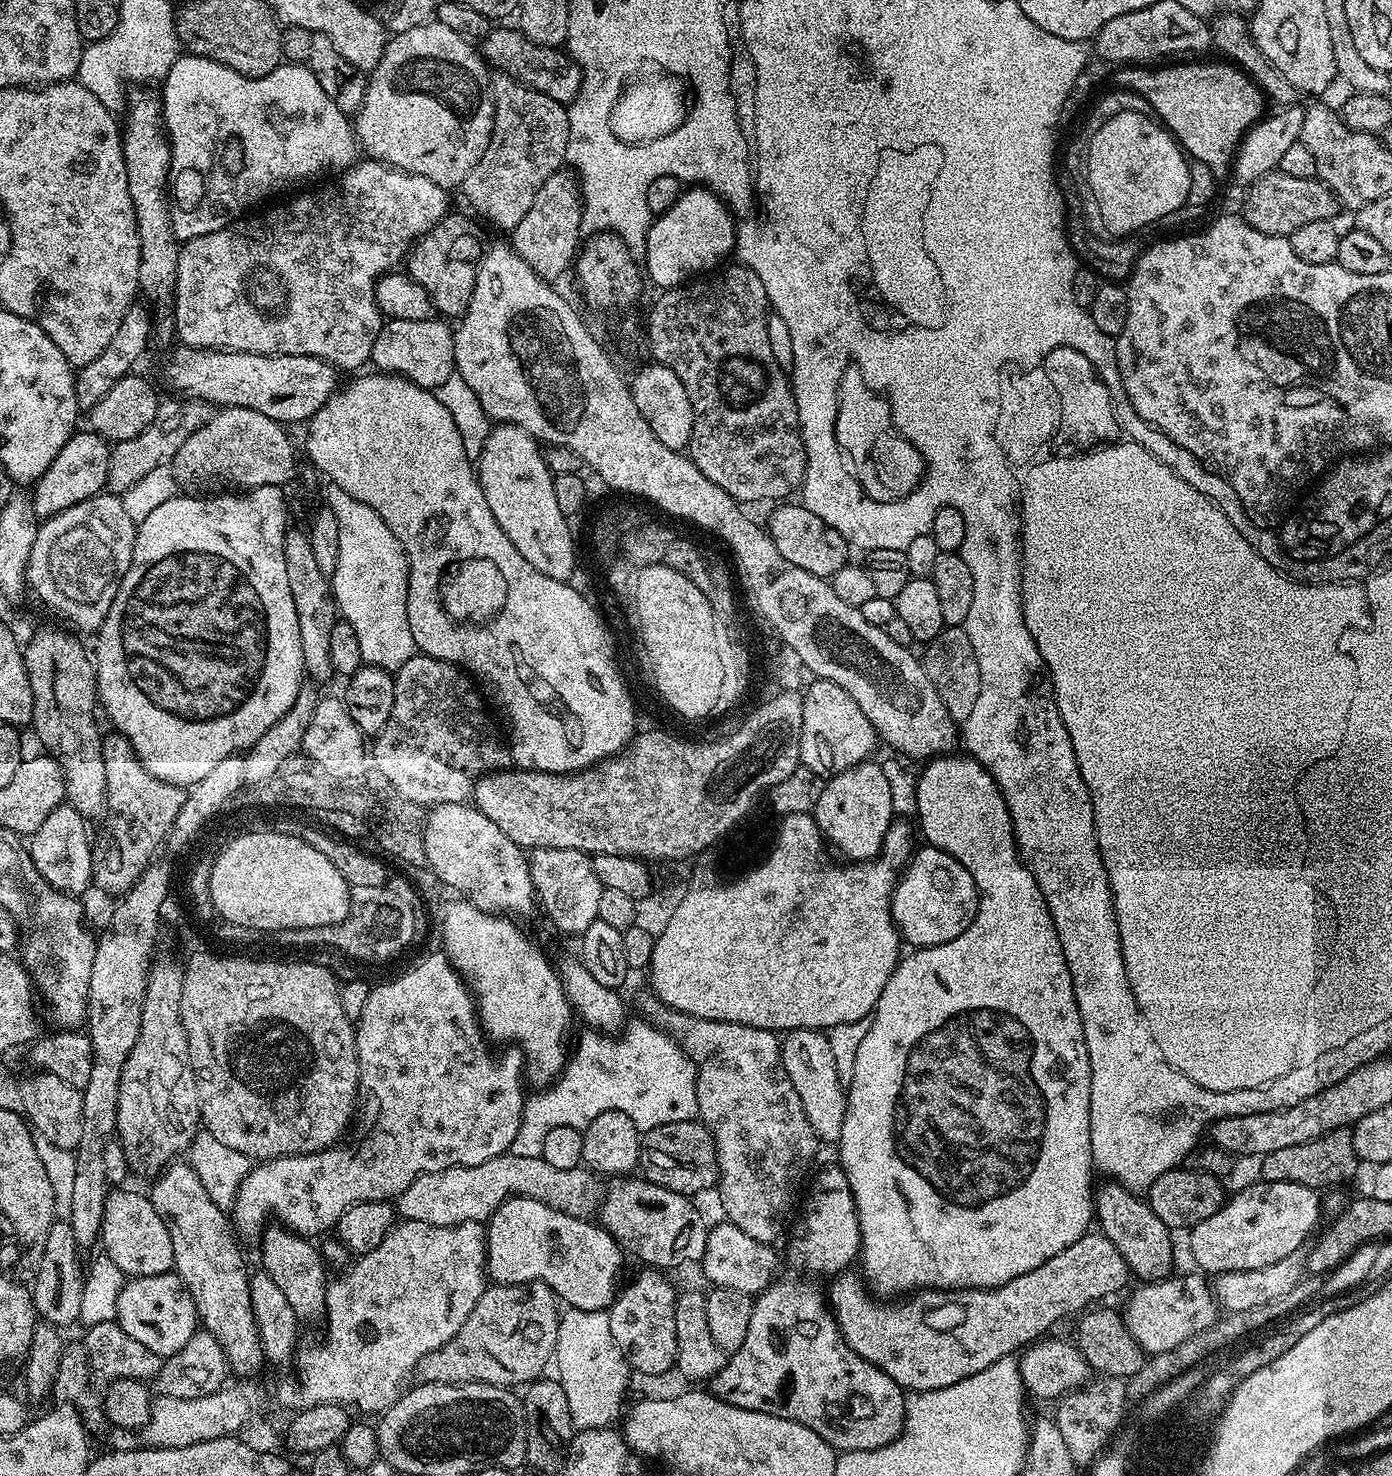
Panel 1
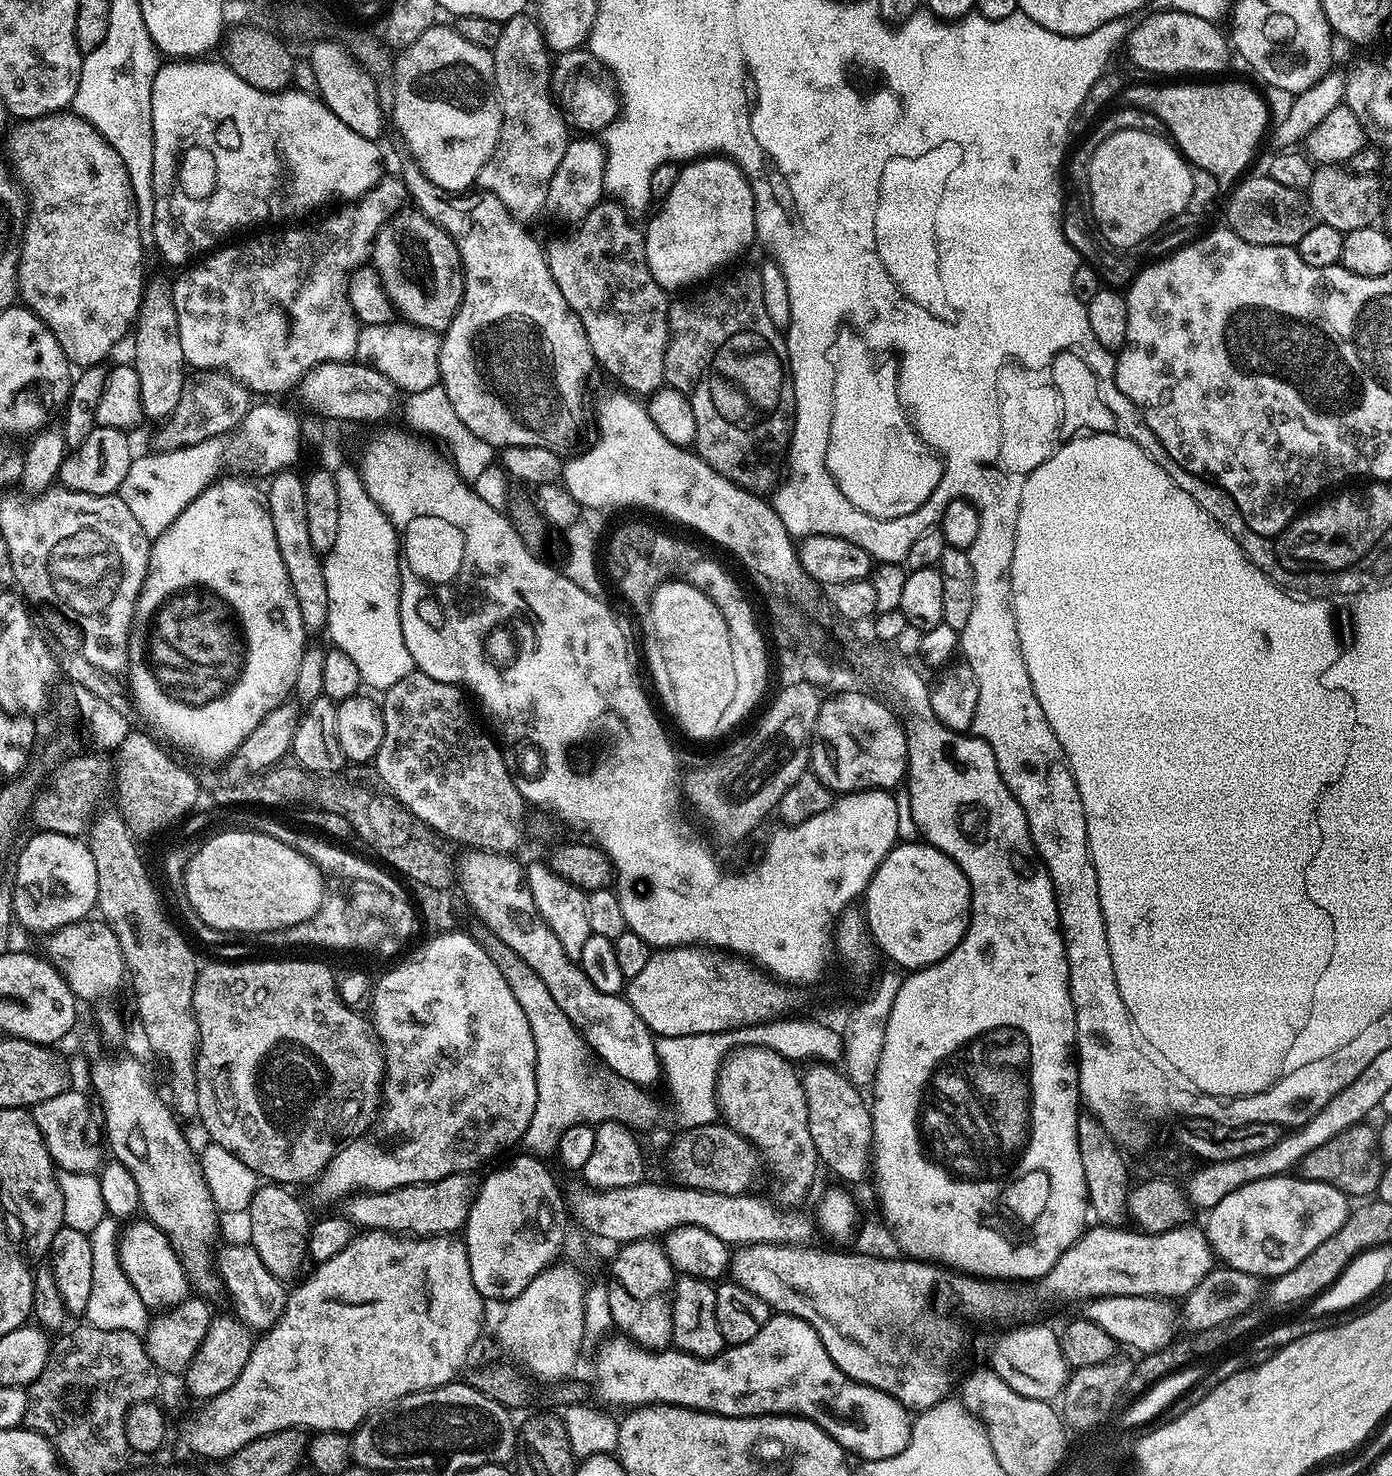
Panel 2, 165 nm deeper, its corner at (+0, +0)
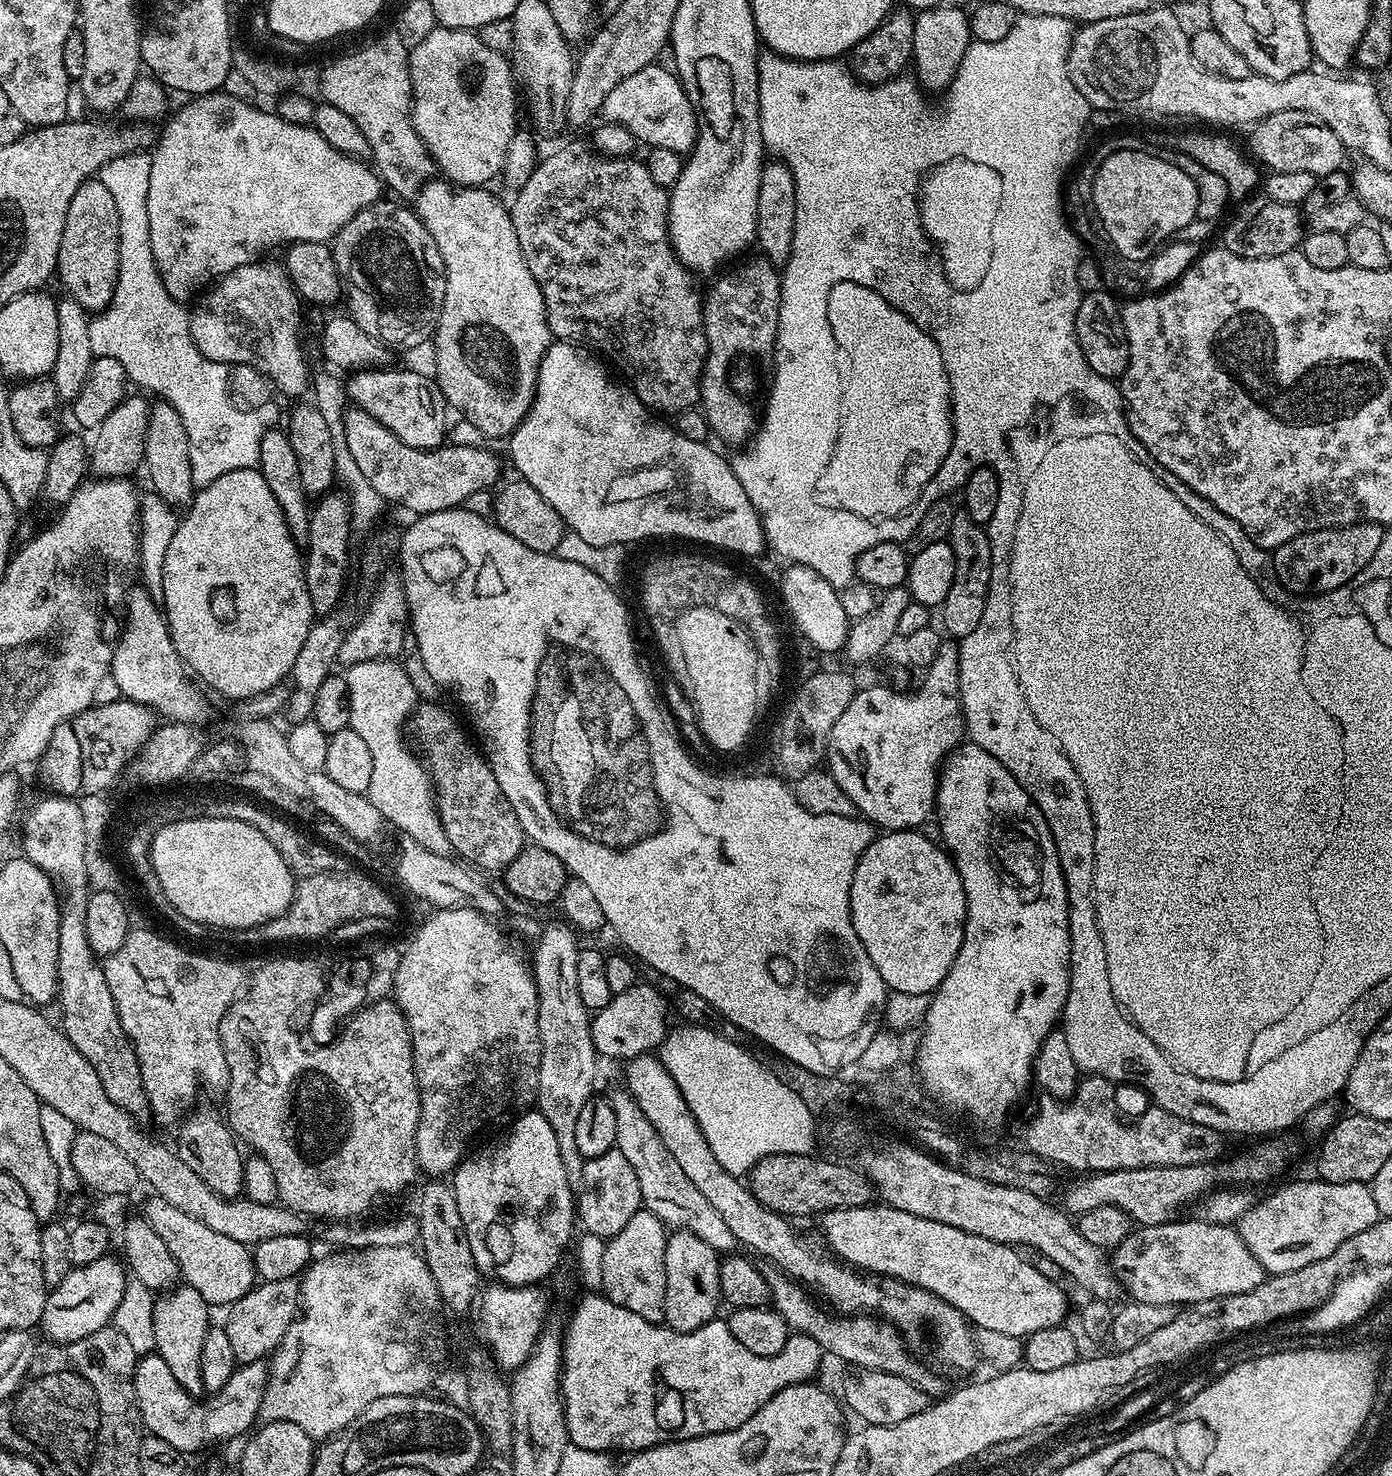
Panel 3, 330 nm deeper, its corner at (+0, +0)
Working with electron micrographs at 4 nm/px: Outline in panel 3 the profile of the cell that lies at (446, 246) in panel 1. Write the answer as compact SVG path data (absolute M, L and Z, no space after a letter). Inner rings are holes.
M381 198L376 203L366 206L342 230L331 245L332 257L340 271L340 282L343 295L348 296L347 315L366 334L379 340L389 349L416 348L423 340L431 341L436 331L436 324L442 314L442 302L446 298L446 266L434 238L426 226L416 217L411 207L403 208L395 199Z

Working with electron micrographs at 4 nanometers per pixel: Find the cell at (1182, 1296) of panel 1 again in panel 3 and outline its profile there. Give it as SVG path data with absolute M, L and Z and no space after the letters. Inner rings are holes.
M873 1202L864 1208L839 1208L833 1212L826 1212L819 1217L818 1224L824 1231L825 1242L837 1252L835 1255L853 1269L863 1270L868 1274L885 1272L886 1275L901 1280L901 1285L933 1292L935 1296L958 1309L968 1319L969 1325L977 1329L985 1328L1023 1338L1034 1334L1034 1330L1055 1328L1065 1323L1064 1315L1068 1312L1068 1300L1064 1297L1063 1290L1046 1273L1039 1272L1030 1261L1023 1260L1016 1253L1019 1251L1011 1244L999 1244L990 1238L978 1237L967 1233L966 1230L955 1229L954 1226L915 1217L914 1214L894 1209L883 1202Z

